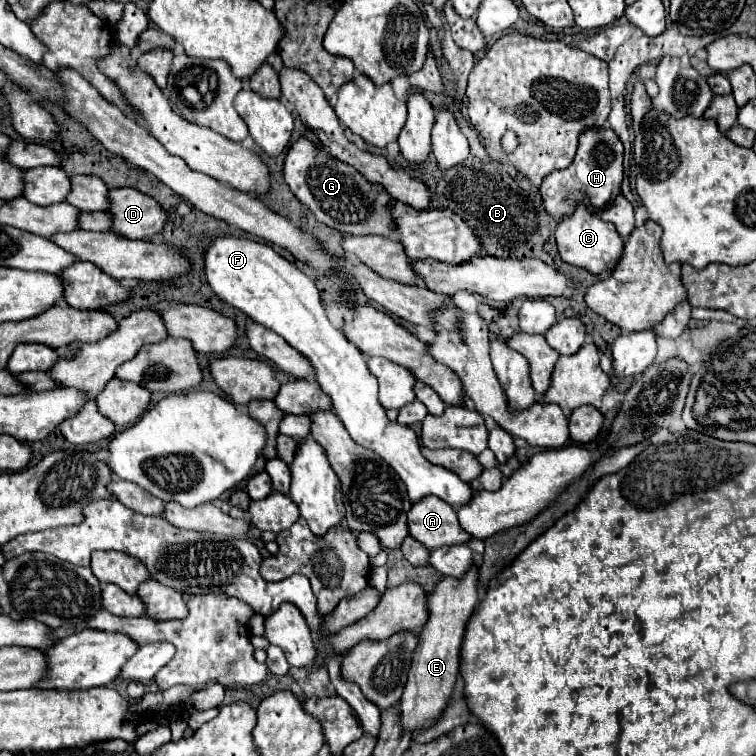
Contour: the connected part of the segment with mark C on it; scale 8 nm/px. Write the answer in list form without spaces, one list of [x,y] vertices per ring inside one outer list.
[[[577,205],[575,211],[571,215],[565,215],[557,227],[555,227],[555,239],[557,239],[557,247],[559,247],[559,255],[565,263],[583,267],[595,275],[603,273],[609,267],[615,267],[617,261],[621,259],[621,247],[623,241],[617,233],[617,229],[603,221],[597,213],[589,211],[585,205]]]

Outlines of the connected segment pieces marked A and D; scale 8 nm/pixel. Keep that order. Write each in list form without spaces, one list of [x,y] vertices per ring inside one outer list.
[[[425,497],[415,503],[407,513],[407,525],[411,537],[431,551],[443,545],[469,543],[473,539],[459,525],[455,509],[439,497]]]
[[[121,187],[109,191],[113,231],[129,239],[151,239],[159,235],[167,223],[167,211],[149,195],[133,189]]]

